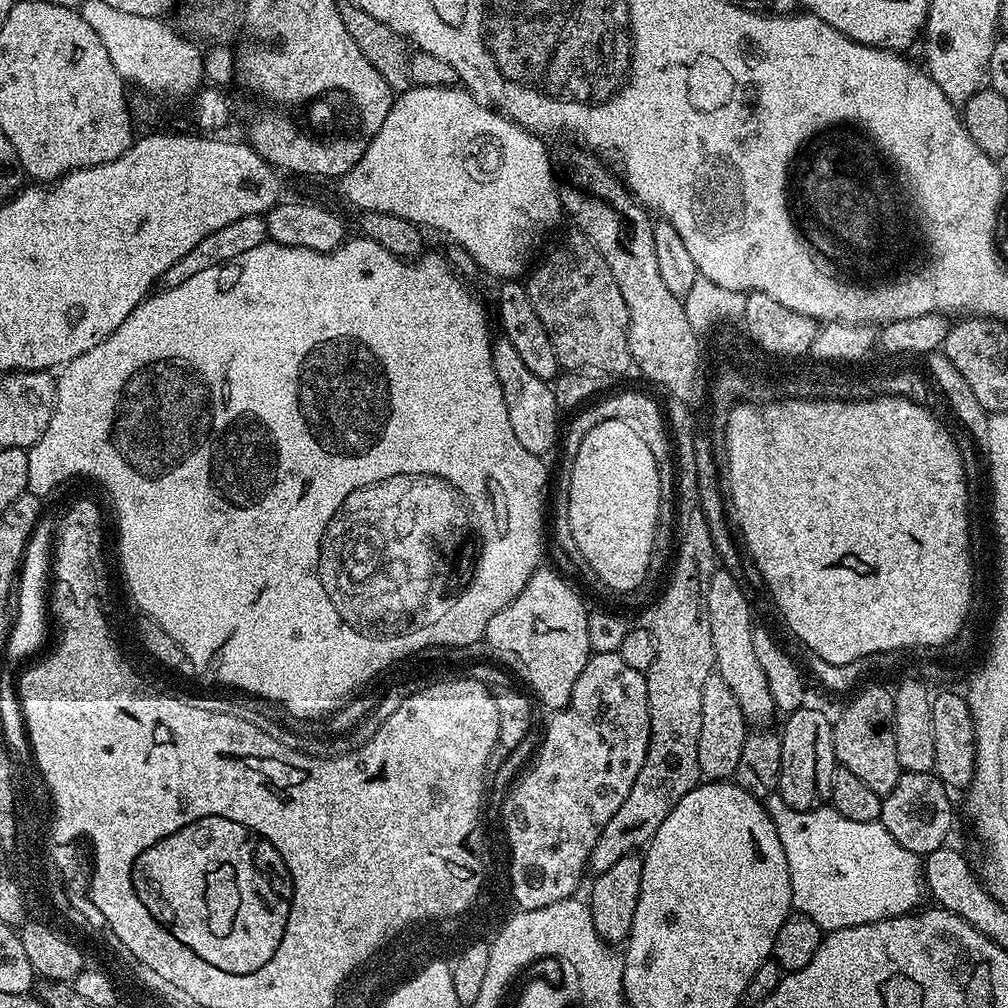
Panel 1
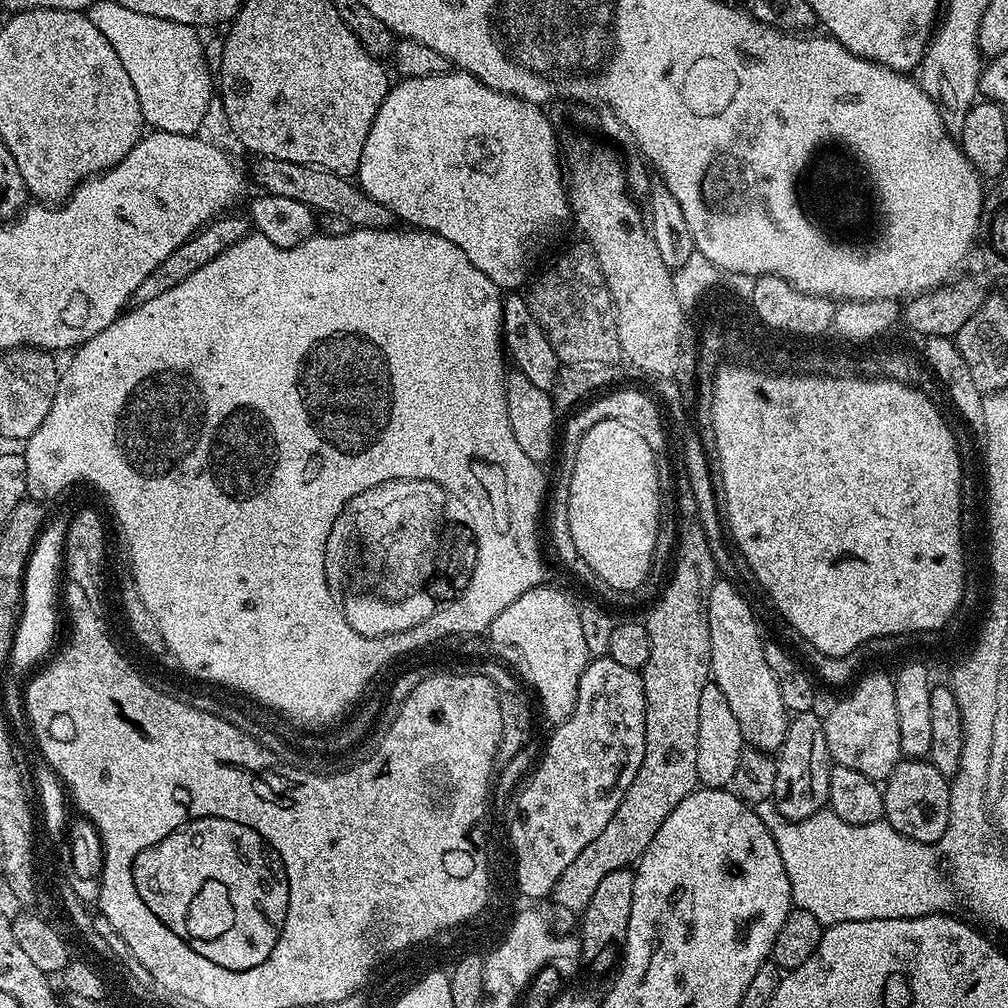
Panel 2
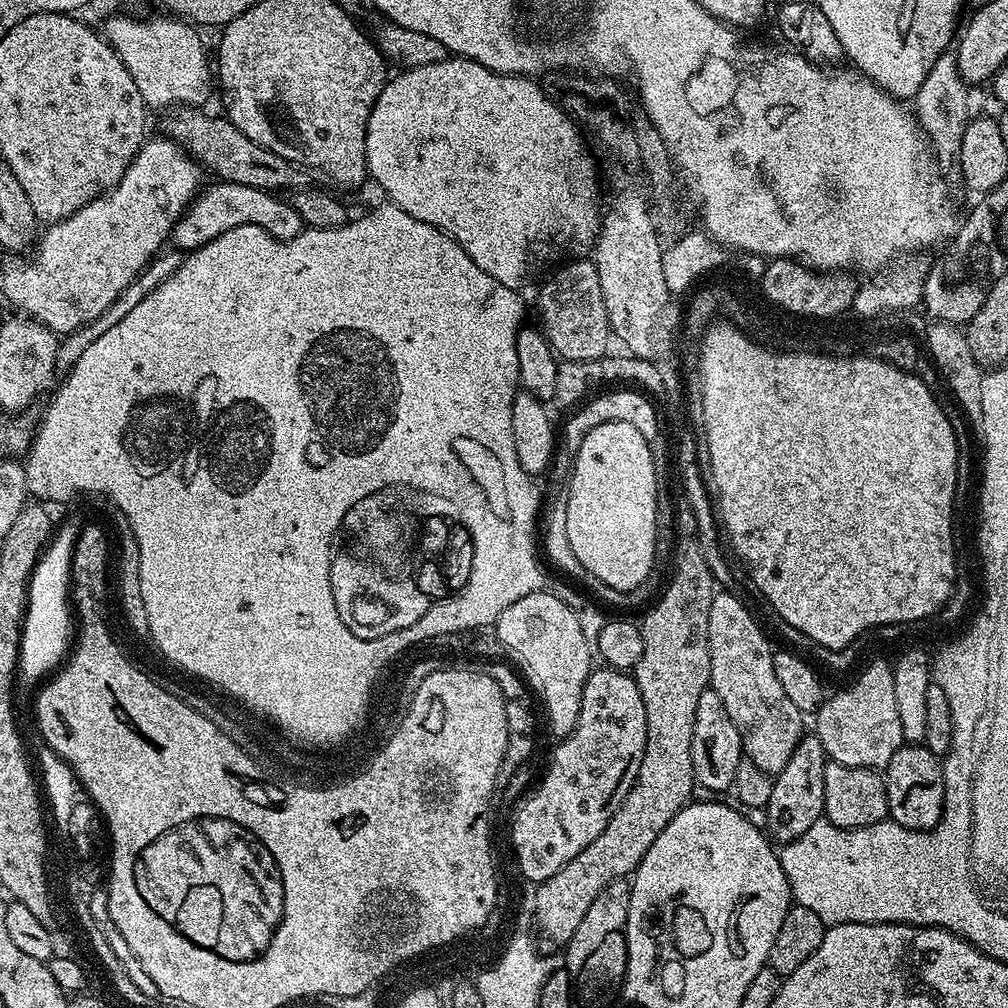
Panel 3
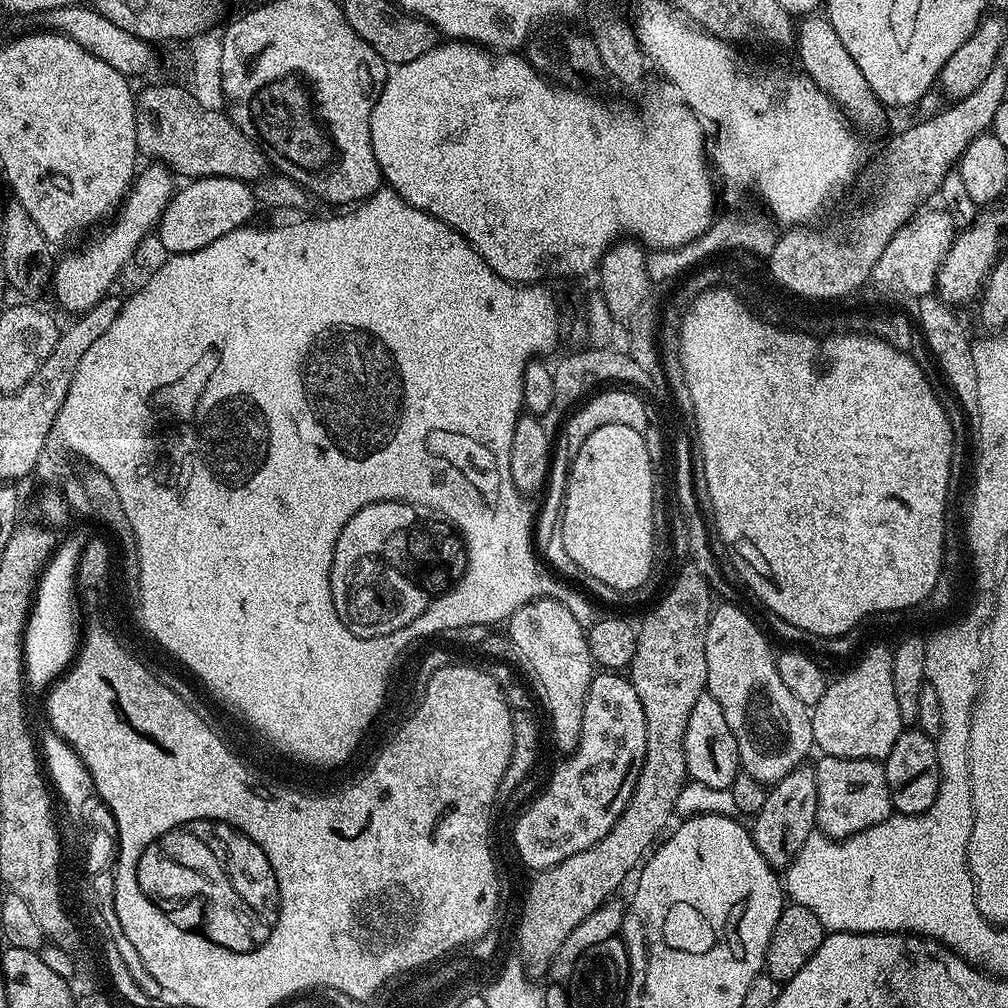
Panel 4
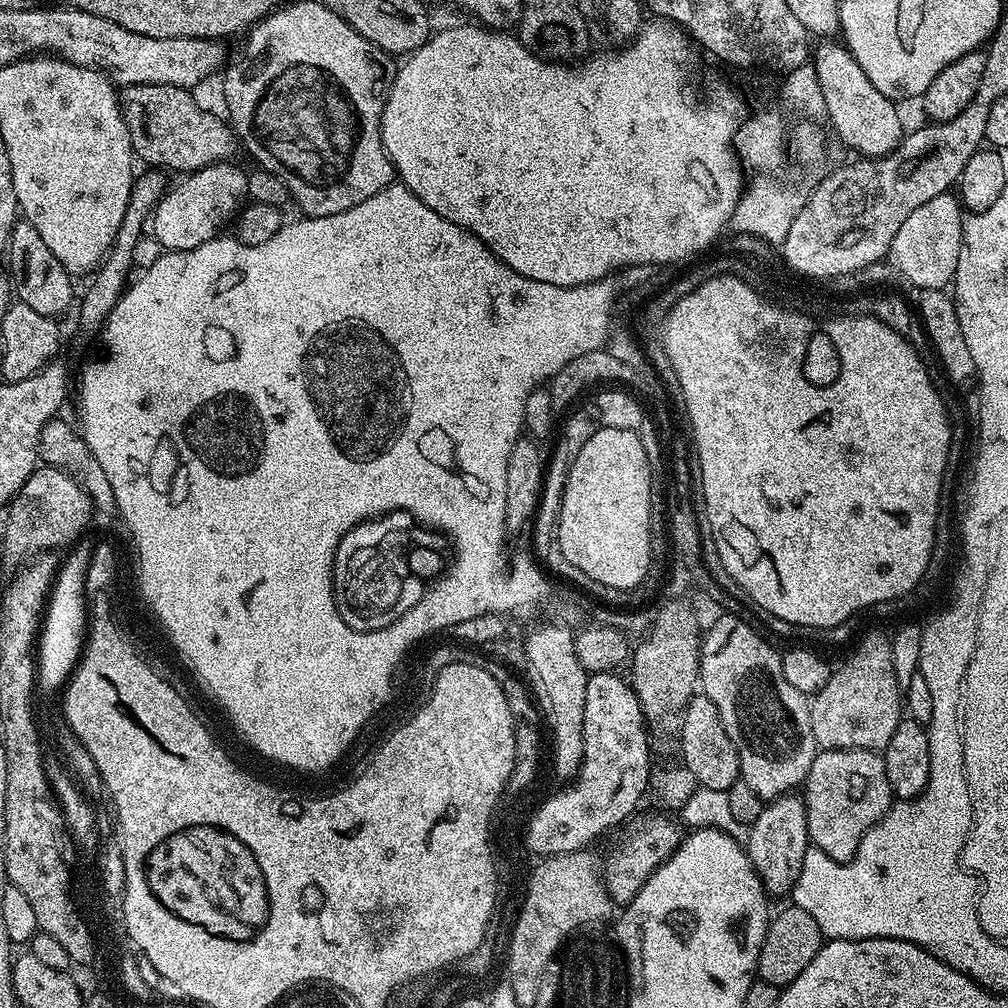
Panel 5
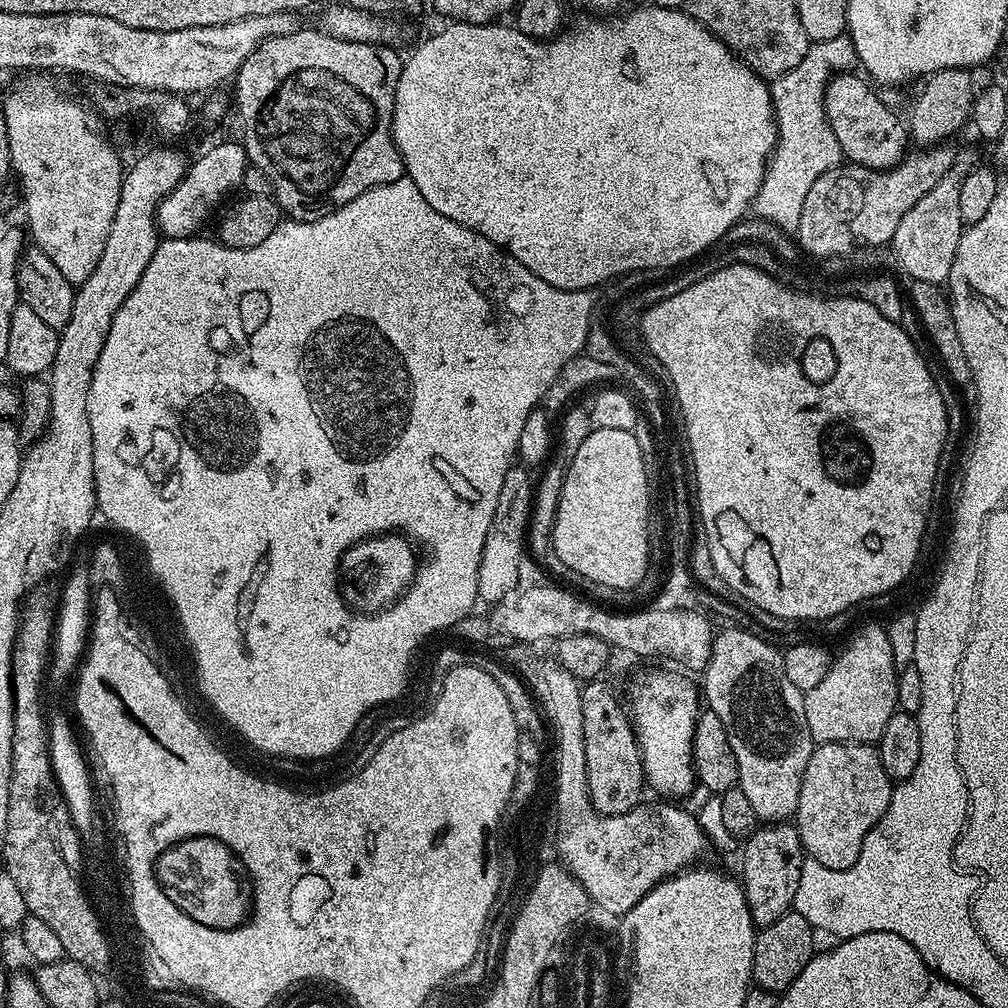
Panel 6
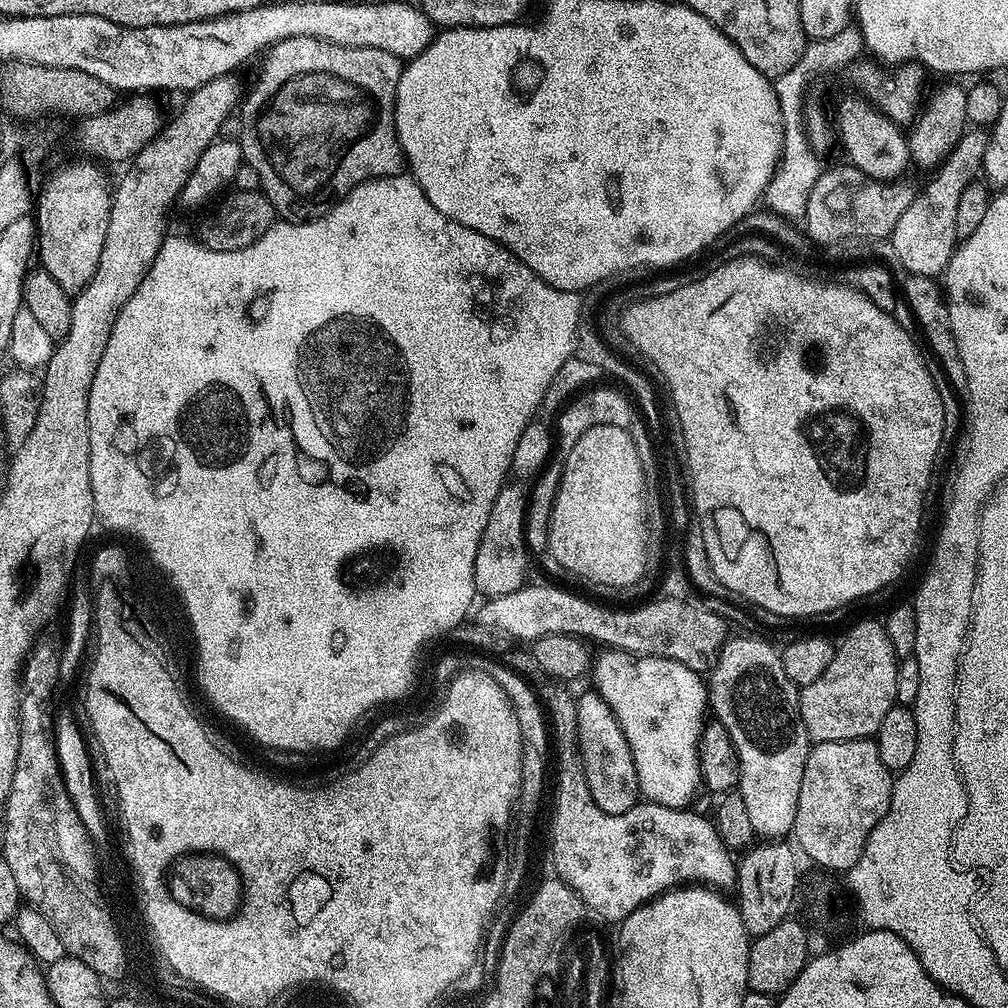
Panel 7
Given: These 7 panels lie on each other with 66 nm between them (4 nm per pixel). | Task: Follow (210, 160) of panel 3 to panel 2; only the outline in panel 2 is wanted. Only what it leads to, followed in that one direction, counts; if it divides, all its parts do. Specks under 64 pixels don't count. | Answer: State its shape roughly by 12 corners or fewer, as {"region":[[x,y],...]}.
{"region":[[256,156],[251,179],[353,228],[392,228],[393,212],[351,179]]}

